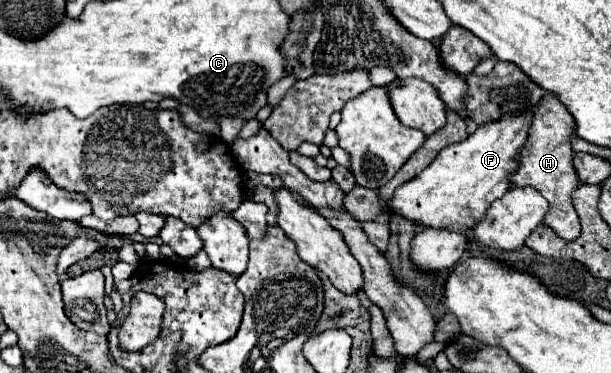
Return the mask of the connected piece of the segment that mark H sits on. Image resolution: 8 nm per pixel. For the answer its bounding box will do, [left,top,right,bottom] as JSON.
[513,94,583,240]

